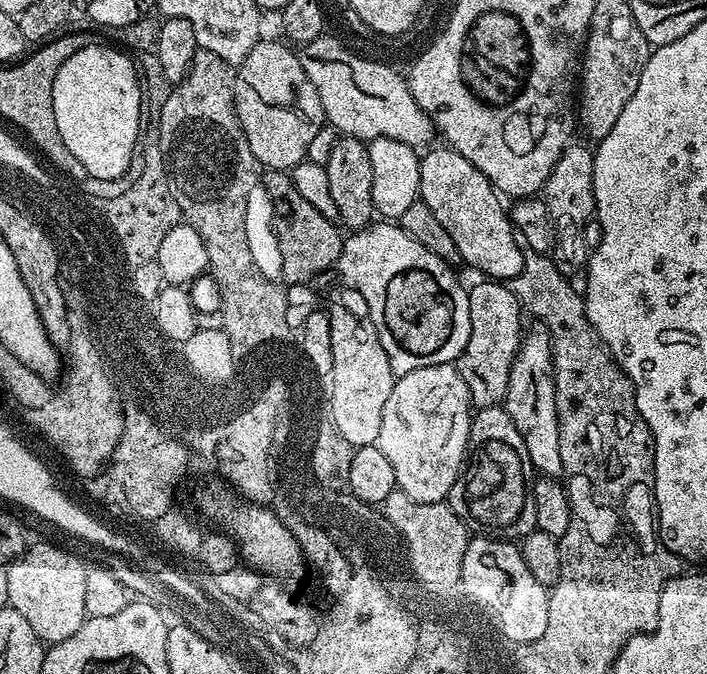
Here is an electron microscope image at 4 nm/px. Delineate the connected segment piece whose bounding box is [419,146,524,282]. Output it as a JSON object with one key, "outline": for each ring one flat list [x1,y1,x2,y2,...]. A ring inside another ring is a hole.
{"outline":[[447,146,436,147,429,147,420,158,419,199,424,200,434,213,434,218,442,222,454,246,458,246,458,254,463,263,477,268,481,272,479,275,489,280,515,280,517,274,524,269,524,248,516,229,512,227,512,218,506,204,504,208,505,201,501,193,492,187,482,170,466,162,462,154]]}

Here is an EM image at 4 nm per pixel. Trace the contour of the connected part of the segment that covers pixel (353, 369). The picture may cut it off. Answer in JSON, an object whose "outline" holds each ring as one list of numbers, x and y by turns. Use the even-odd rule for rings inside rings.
{"outline":[[343,303,332,305,336,310,336,318,330,323,336,354,336,421,355,449,365,448,376,443,382,426,382,410,386,398,390,398,394,379,390,358,386,350,382,350,382,342,371,320,364,318,360,321,351,307,347,312,342,311]]}

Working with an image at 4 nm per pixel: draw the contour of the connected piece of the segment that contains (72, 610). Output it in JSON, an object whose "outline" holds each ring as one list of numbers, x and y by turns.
{"outline":[[36,542,18,560,7,565,8,604,26,622,45,645,51,646,70,638,86,619,86,574,83,560,55,547,53,543]]}

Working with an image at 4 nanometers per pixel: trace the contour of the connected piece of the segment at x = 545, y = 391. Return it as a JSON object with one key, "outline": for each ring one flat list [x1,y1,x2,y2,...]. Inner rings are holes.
{"outline":[[537,326,523,333,520,348,510,366,508,392,502,407,514,418,522,442,526,442,526,454,530,454,533,469,544,478,560,478,565,475,562,454,558,446,560,419,556,405,556,371,552,368,552,339,548,329]]}

